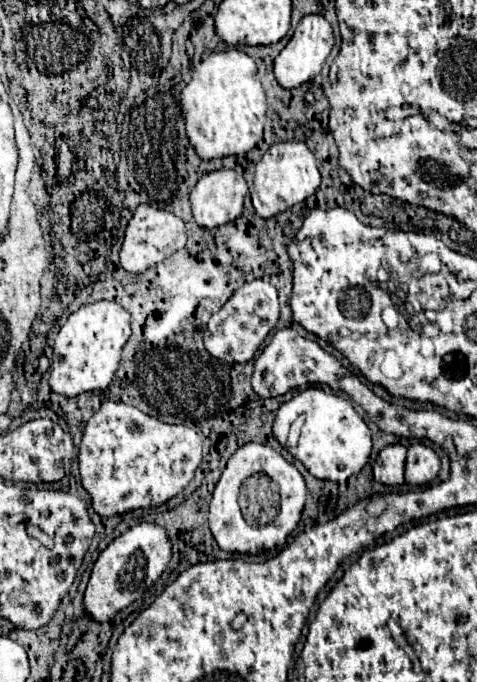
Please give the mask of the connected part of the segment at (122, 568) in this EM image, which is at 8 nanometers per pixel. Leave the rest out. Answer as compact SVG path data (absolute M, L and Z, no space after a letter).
M143 522L129 528L99 554L91 570L91 578L83 594L83 606L87 616L95 622L109 622L119 610L127 608L153 586L153 582L167 568L169 558L171 540L167 538L167 532L161 526Z

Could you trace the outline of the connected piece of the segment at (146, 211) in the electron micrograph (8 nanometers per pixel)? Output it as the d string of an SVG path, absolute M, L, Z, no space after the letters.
M141 204L135 210L135 214L127 226L127 232L125 232L125 240L123 240L121 254L119 254L121 266L131 274L145 272L145 268L159 264L161 260L165 260L171 254L175 254L177 250L181 250L185 246L185 240L187 240L187 232L185 232L185 224L181 218L177 218L175 214L157 210L157 208L153 208L152 204Z

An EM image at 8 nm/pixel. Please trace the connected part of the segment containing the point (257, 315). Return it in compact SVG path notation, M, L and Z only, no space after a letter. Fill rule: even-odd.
M253 280L245 282L239 290L233 292L233 296L225 302L225 306L215 312L209 320L211 330L205 330L205 348L211 356L225 360L225 362L239 362L245 364L253 360L259 344L267 338L267 334L275 328L279 318L279 302L277 302L277 290L269 282Z

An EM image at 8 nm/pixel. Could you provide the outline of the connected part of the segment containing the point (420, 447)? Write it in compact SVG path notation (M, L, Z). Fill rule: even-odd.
M411 444L407 450L407 466L405 466L405 482L411 486L431 482L441 468L439 456L425 444Z

